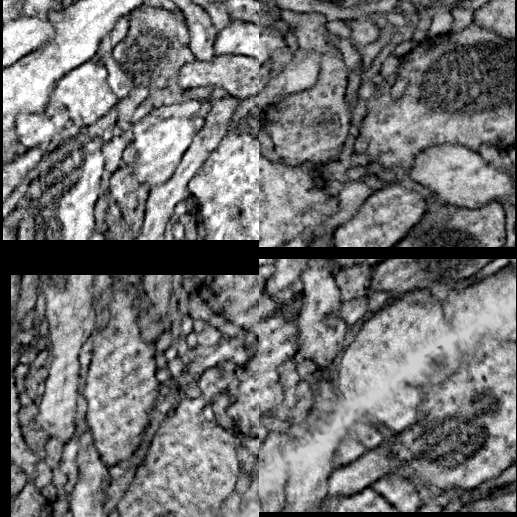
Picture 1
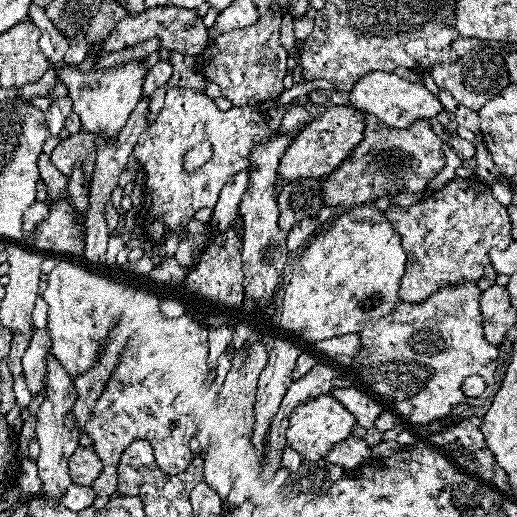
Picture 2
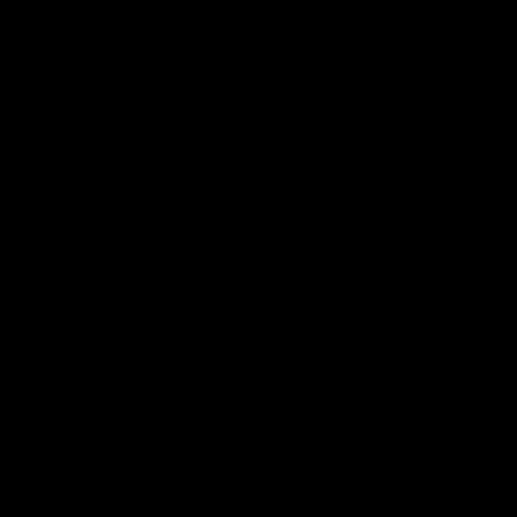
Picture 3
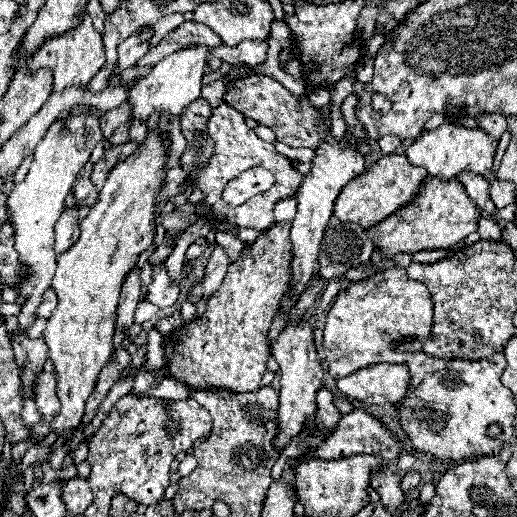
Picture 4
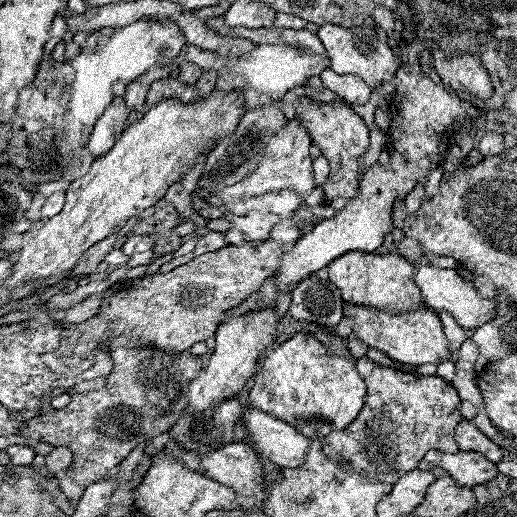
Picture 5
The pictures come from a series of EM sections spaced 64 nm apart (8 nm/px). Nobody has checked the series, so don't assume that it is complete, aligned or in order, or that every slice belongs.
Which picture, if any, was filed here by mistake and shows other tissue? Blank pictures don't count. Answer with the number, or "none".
none

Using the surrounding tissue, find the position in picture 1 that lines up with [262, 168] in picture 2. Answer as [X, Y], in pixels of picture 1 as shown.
[317, 235]

